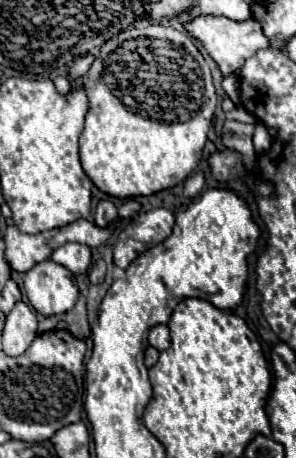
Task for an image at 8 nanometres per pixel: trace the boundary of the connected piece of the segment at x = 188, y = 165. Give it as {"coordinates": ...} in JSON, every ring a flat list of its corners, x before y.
{"coordinates":[[148,25,148,27,142,27,142,29,120,31,118,35,114,35,110,41,106,41,100,47,98,57,94,59,90,71,84,75,84,89,86,89,86,95,88,95,88,101,90,101,90,109,88,109,88,115,86,115,84,131,80,135,80,161,82,161,84,173,90,177,90,181,102,193,106,193,110,197,116,197,116,199,132,199,132,197,138,197,138,195,144,195,144,197,154,195,162,189,172,189,172,187,180,185,198,167,198,163,202,159,206,135,208,135,208,129,210,129,210,123,212,123,212,115,214,115,214,109,218,105,218,97,216,97,216,91,214,91,214,85,212,85,210,67,204,61,202,53,198,51,198,47,194,45,194,41,186,33,182,33,178,29,172,29,172,27,162,27,162,25]]}

